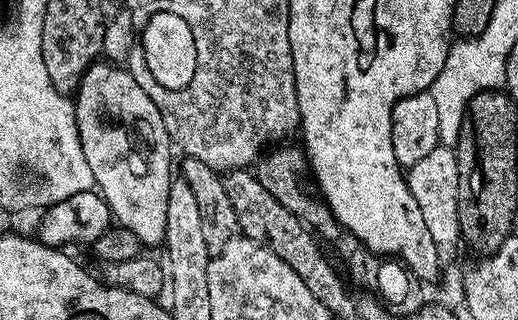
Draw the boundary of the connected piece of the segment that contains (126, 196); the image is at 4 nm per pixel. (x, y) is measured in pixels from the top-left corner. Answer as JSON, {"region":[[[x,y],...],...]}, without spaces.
{"region":[[[97,62],[91,64],[84,72],[84,76],[80,80],[80,85],[76,87],[74,99],[76,99],[76,101],[74,100],[74,107],[76,110],[76,125],[78,126],[78,134],[80,135],[80,142],[82,144],[82,154],[86,156],[86,162],[90,162],[90,170],[94,174],[96,188],[108,204],[108,209],[112,211],[115,223],[125,227],[126,230],[130,230],[130,232],[140,240],[141,245],[163,245],[164,235],[166,234],[166,222],[162,218],[151,220],[151,218],[148,217],[148,211],[151,210],[152,204],[162,206],[170,194],[170,186],[174,179],[174,173],[172,173],[172,152],[174,153],[174,145],[168,138],[168,131],[162,122],[162,114],[158,110],[158,106],[154,106],[154,102],[150,102],[150,94],[146,94],[146,90],[142,90],[142,86],[138,86],[138,82],[134,79],[132,73],[128,71],[127,67],[117,66],[112,62]]]}

